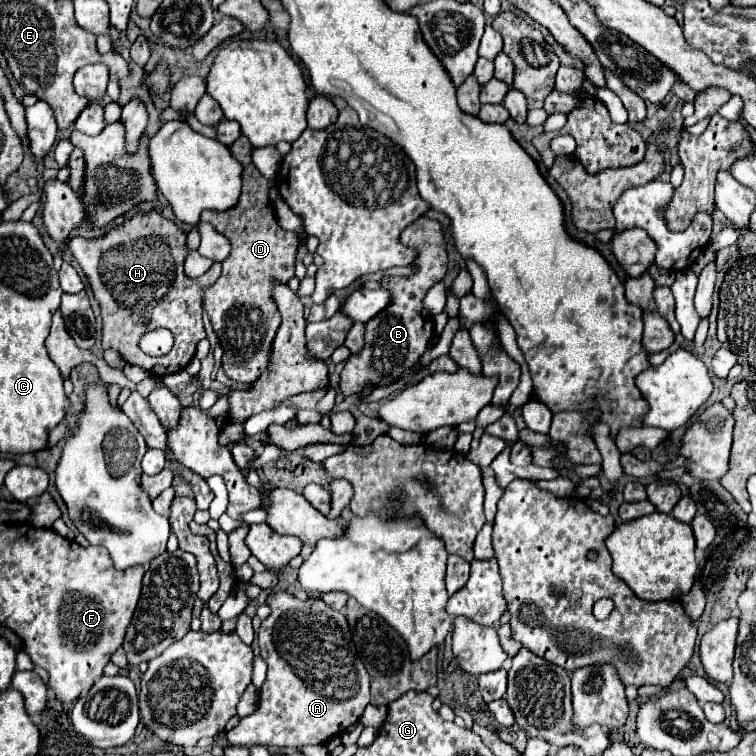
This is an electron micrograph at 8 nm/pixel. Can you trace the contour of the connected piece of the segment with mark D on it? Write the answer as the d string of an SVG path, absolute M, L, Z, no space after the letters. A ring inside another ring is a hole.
M241 136L229 150L243 164L243 192L235 208L227 212L207 210L201 216L203 222L209 222L231 244L231 252L221 264L221 276L203 294L203 306L209 314L219 344L223 346L225 374L233 382L253 384L255 380L259 380L263 370L267 370L271 344L281 324L281 316L273 300L273 282L277 280L281 284L287 284L295 276L297 234L279 228L273 204L269 200L273 180L261 176L261 172L251 162L251 142Z

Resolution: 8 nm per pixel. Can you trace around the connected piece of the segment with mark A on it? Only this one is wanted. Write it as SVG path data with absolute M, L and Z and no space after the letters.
M273 592L269 594L267 604L271 606L271 614L261 622L261 630L257 634L261 656L269 666L267 678L259 690L255 712L241 718L239 724L227 732L227 740L233 746L245 748L251 748L255 744L277 748L327 744L331 738L341 736L351 724L355 724L369 704L369 674L361 658L357 656L347 618L317 596L297 600L289 592Z

